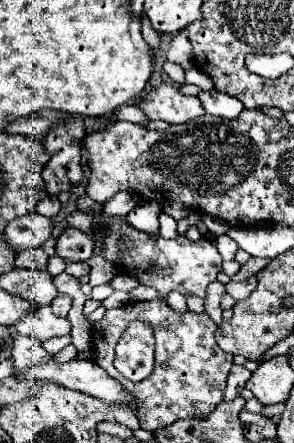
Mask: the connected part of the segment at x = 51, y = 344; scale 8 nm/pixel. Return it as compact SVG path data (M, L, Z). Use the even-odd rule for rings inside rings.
M65 335L65 337L57 337L57 339L47 339L45 343L43 343L43 349L47 351L47 353L59 353L63 347L67 347L71 343L71 337L69 335Z

